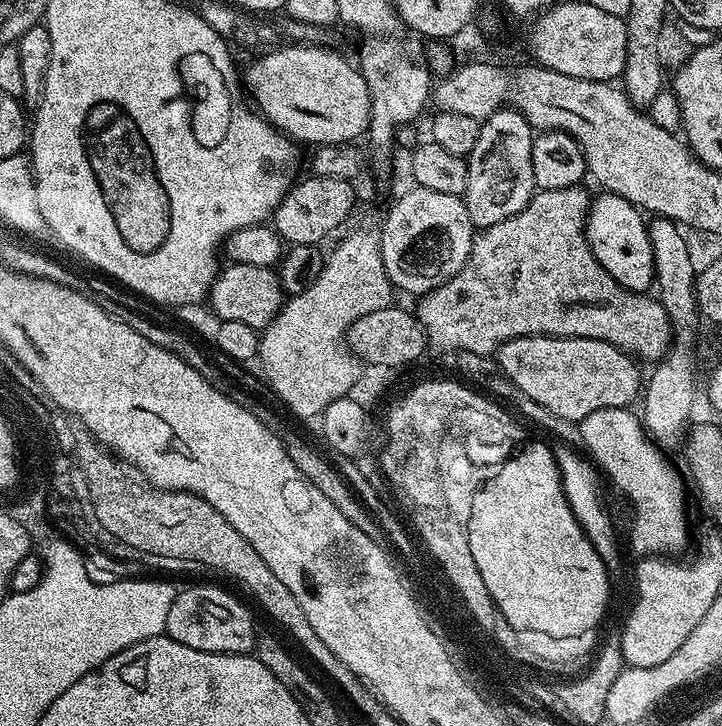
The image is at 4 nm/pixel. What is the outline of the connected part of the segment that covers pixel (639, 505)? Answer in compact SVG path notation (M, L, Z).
M628 408L594 410L585 420L579 421L580 436L588 447L587 455L598 465L599 471L608 475L632 499L632 548L644 552L645 557L680 554L688 544L688 512L684 509L684 480L667 460L659 444L648 435L641 417Z

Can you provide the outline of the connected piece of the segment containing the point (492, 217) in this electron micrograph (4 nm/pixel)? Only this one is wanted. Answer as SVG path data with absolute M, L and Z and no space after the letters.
M535 135L528 140L516 140L516 144L484 144L478 140L468 162L467 188L463 194L464 205L473 227L489 228L497 222L518 214L529 204L535 195L536 187L533 180L532 150Z

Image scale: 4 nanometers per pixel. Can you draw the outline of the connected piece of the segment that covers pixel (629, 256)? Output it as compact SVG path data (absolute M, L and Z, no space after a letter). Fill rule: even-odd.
M601 191L599 195L597 200L595 197L591 201L588 218L584 221L584 236L588 239L590 250L614 282L631 292L647 293L648 287L653 287L656 271L645 217L641 209L635 208L618 194Z

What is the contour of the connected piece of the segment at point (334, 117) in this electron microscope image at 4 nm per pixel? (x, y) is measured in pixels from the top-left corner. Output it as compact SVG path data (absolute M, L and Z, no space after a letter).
M295 42L285 45L285 48L277 46L270 52L257 55L247 65L248 73L243 73L243 87L254 104L256 99L255 107L260 115L279 132L283 132L285 136L301 145L348 146L351 145L351 140L356 140L359 136L361 139L367 133L368 123L372 117L372 99L364 76L354 67L353 61L351 64L338 53L324 48L325 46Z

